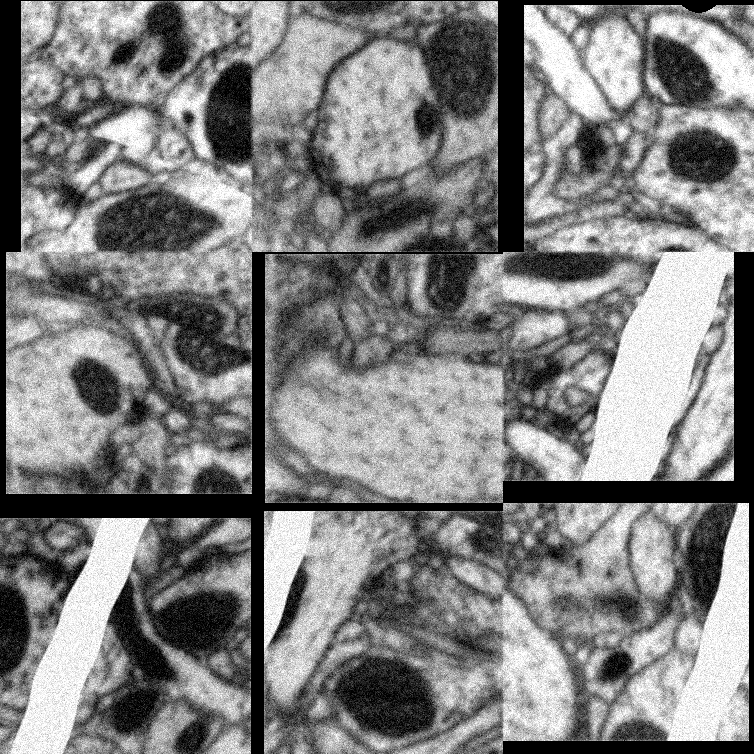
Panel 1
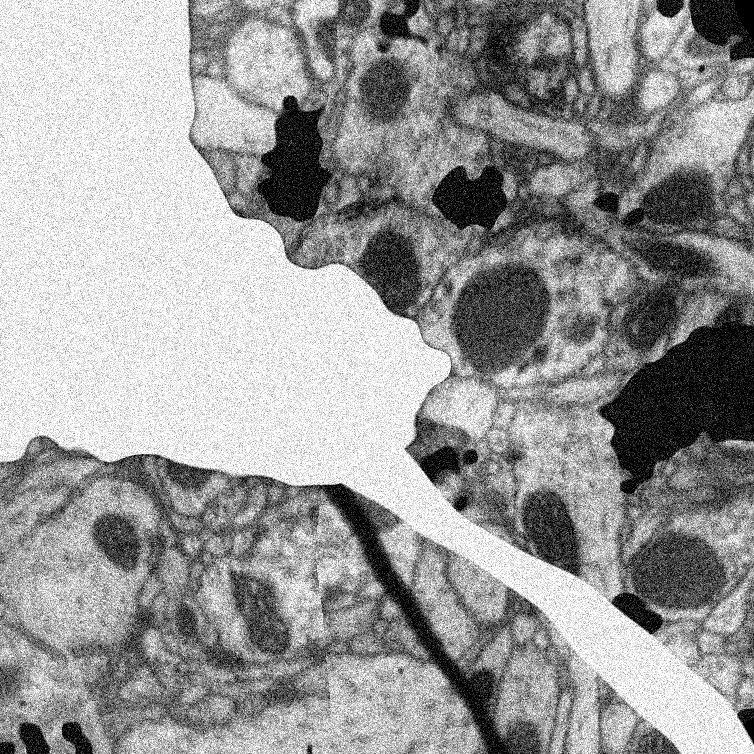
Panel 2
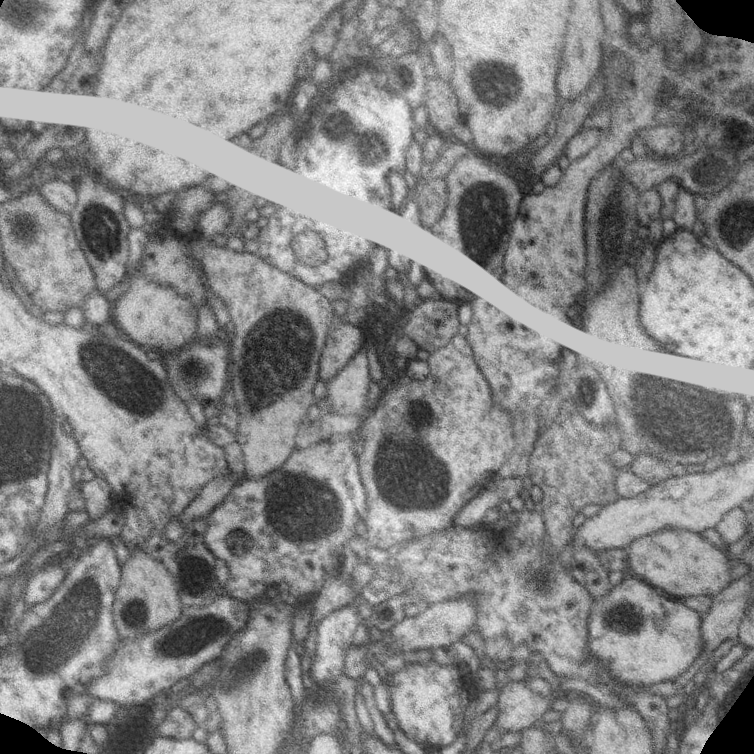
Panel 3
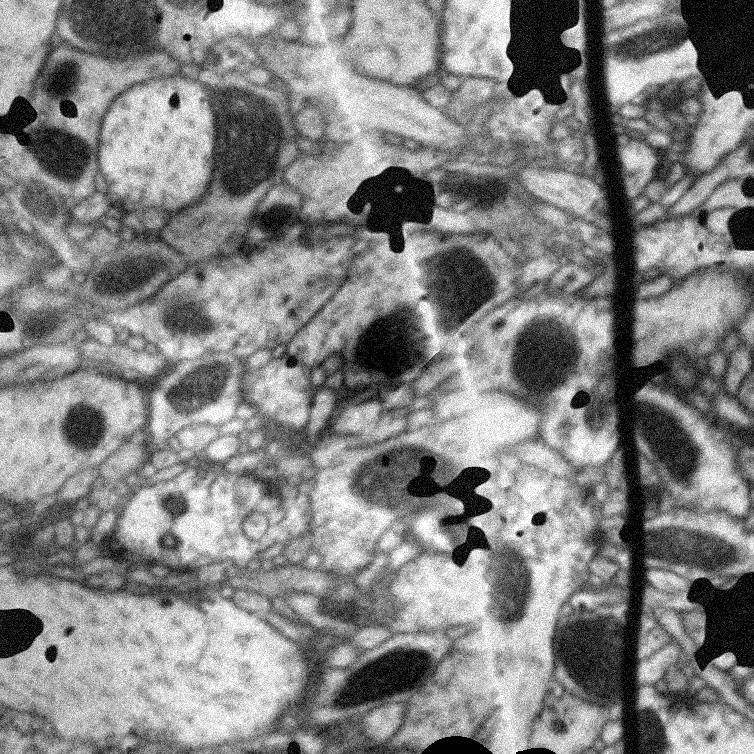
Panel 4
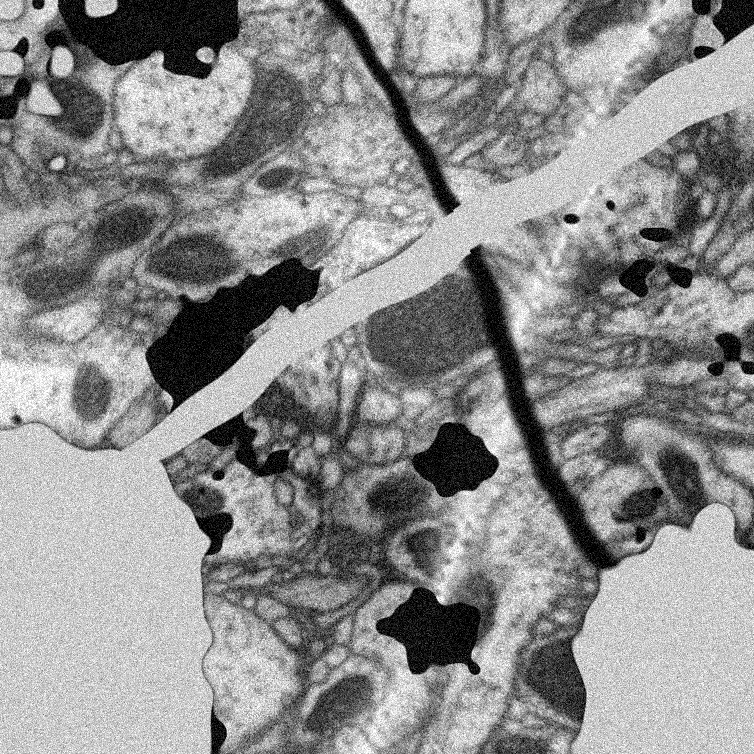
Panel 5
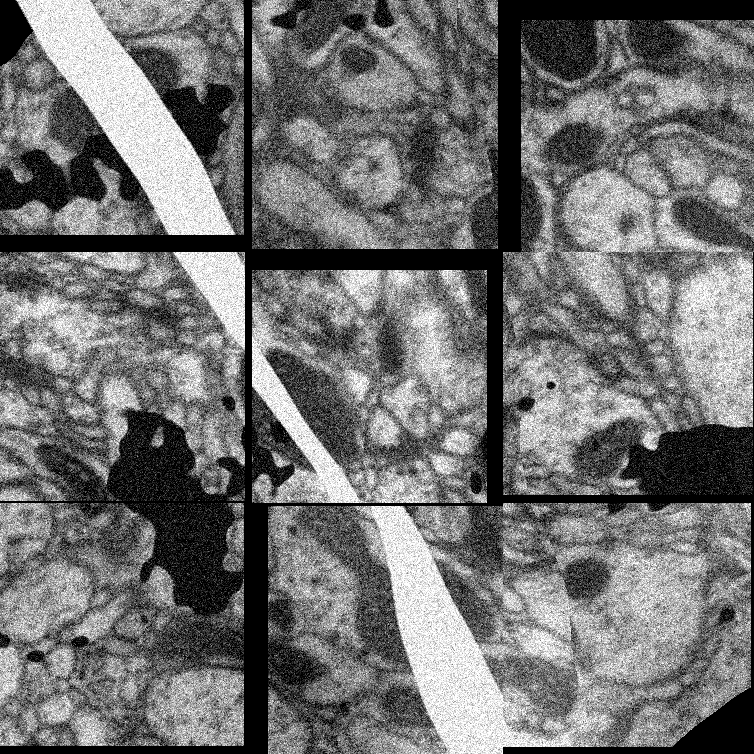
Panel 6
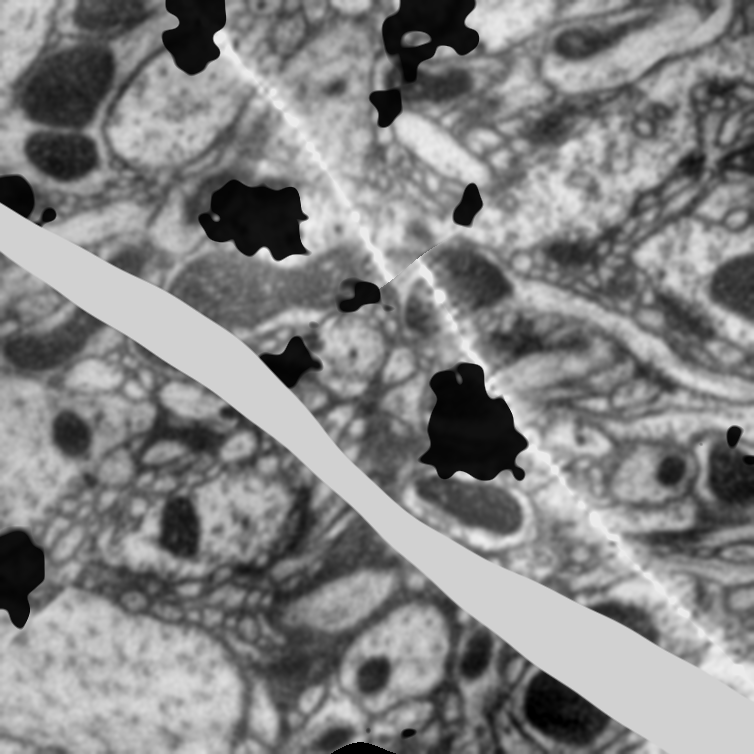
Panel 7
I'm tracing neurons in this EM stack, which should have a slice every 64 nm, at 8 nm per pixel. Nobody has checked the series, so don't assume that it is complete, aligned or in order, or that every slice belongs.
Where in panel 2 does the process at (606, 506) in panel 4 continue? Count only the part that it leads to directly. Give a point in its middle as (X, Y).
(643, 337)

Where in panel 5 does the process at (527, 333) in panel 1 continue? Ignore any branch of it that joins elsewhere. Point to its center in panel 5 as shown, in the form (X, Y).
(541, 88)

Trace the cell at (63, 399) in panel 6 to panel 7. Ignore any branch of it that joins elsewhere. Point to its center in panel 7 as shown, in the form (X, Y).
(480, 140)

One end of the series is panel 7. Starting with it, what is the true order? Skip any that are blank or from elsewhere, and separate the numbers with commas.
7, 6, 5, 4, 3, 2, 1

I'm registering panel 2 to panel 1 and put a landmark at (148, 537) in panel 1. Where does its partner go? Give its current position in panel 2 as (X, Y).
(586, 141)

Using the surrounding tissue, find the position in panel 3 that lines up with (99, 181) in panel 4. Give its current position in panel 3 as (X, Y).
(702, 238)

